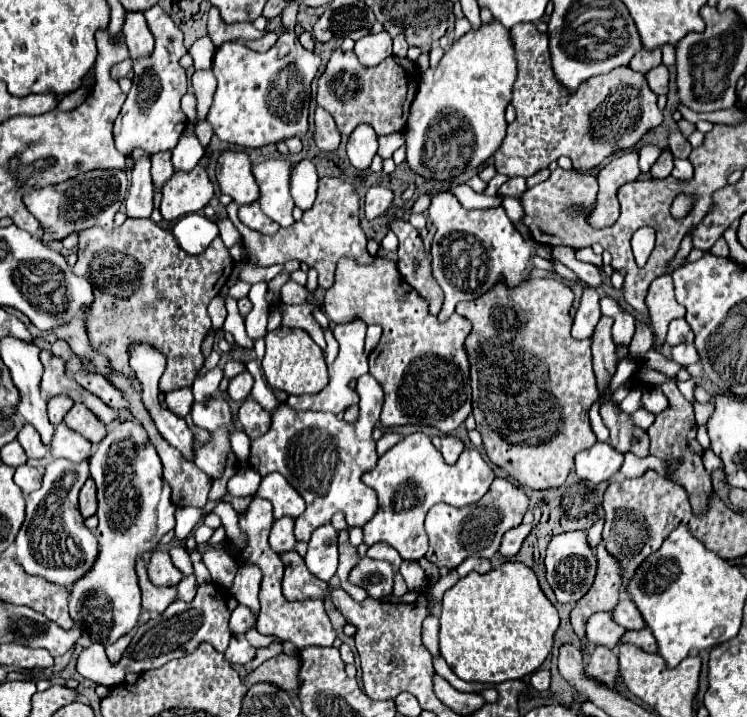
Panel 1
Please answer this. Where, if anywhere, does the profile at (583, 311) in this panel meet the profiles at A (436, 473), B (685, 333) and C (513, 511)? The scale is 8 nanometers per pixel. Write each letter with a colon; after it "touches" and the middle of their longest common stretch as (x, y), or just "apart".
A: apart
B: apart
C: apart

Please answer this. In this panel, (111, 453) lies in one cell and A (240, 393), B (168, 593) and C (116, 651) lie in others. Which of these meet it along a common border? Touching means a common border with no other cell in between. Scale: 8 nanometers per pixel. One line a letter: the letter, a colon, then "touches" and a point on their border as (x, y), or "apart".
A: apart
B: touches (138, 582)
C: touches (117, 639)

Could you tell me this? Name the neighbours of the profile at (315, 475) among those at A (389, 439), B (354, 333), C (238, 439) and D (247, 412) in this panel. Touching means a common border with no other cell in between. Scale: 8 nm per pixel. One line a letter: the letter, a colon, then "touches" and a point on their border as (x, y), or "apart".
A: touches (376, 449)
B: touches (309, 409)
C: touches (250, 452)
D: touches (268, 427)

